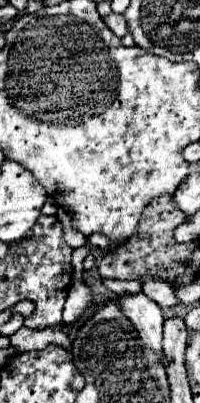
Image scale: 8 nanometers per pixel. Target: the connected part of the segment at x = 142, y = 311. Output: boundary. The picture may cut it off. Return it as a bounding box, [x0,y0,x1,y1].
[119,293,167,365]

